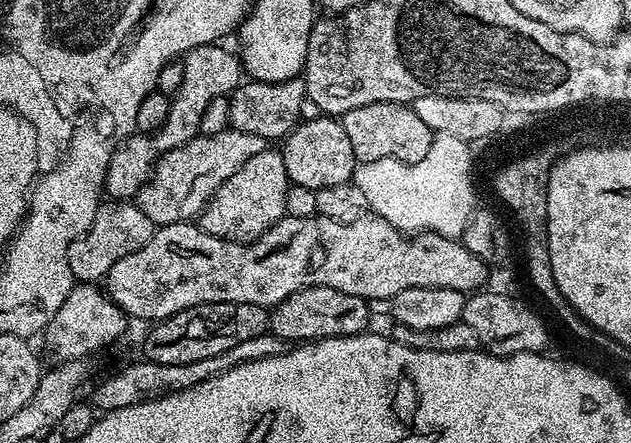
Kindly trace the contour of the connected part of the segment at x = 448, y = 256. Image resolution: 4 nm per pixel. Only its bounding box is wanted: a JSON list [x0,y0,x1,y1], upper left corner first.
[107,214,487,322]

